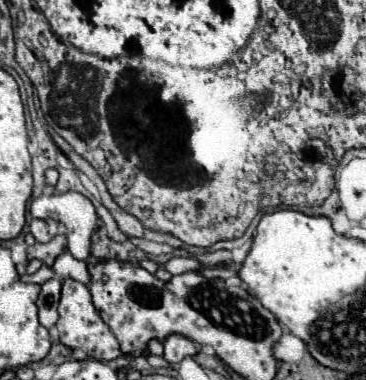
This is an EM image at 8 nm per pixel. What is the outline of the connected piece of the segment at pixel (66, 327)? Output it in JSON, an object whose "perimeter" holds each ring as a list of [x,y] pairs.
{"perimeter":[[[65,278],[65,280],[63,280],[57,330],[59,330],[59,340],[61,340],[61,344],[65,344],[67,348],[79,348],[79,350],[87,352],[89,358],[93,358],[93,360],[109,362],[109,360],[115,360],[117,356],[121,356],[119,342],[117,342],[117,338],[113,336],[113,332],[109,330],[109,326],[101,320],[101,316],[97,314],[97,310],[93,308],[91,294],[89,294],[87,286],[81,284],[81,282],[75,282],[75,280],[71,280],[71,278]]]}

